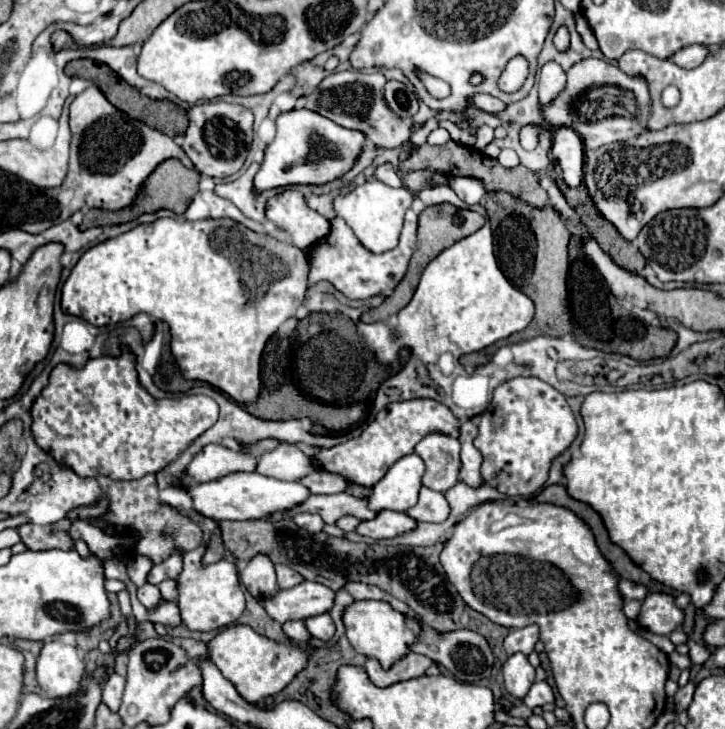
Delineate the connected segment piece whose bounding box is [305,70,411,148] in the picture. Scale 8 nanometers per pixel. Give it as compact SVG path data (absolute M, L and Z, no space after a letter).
M353 70L333 72L311 94L305 96L305 108L311 112L319 112L321 116L333 120L343 128L361 130L365 138L373 142L377 148L399 148L409 142L411 126L409 122L393 114L389 106L385 106L383 86L385 86L385 76L381 72L375 74L363 74Z

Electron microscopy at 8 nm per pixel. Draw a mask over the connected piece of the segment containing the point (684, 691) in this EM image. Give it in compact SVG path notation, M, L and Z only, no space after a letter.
M689 682L687 686L679 688L679 692L675 694L675 702L677 702L677 712L687 708L691 704L691 698L693 698L693 692L695 692L695 682Z

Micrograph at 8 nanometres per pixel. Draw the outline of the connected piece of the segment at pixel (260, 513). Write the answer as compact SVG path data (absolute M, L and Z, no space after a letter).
M229 474L221 480L215 482L203 482L203 484L193 484L185 488L185 492L193 498L193 506L199 514L205 518L211 518L215 522L221 520L253 520L253 518L267 518L275 512L283 510L293 510L295 506L303 504L311 492L305 488L301 482L287 482L287 480L277 480L269 478L263 474Z

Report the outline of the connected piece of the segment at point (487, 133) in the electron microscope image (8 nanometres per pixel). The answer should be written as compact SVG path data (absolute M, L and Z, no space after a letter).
M483 126L479 132L477 132L477 142L473 144L475 150L479 152L485 152L485 146L493 140L493 128L491 126Z

